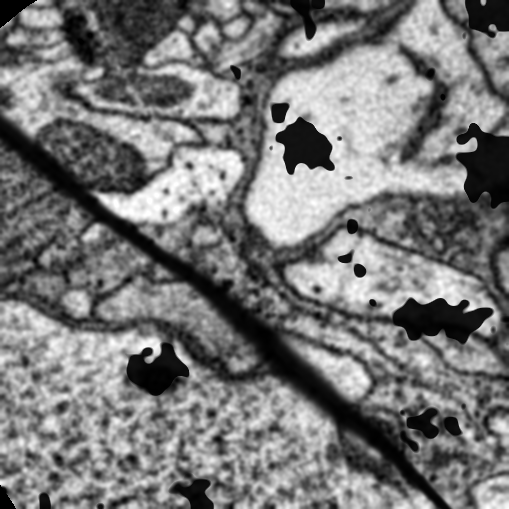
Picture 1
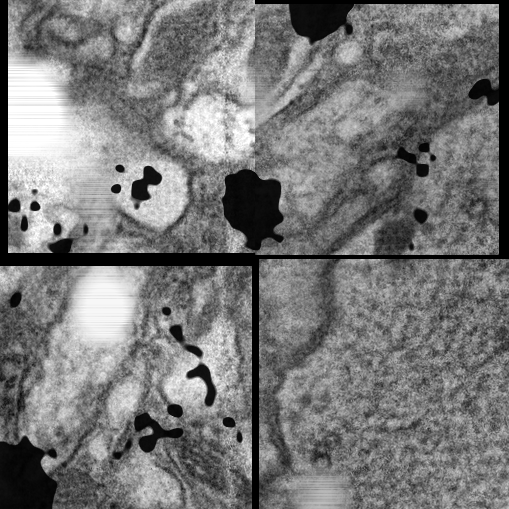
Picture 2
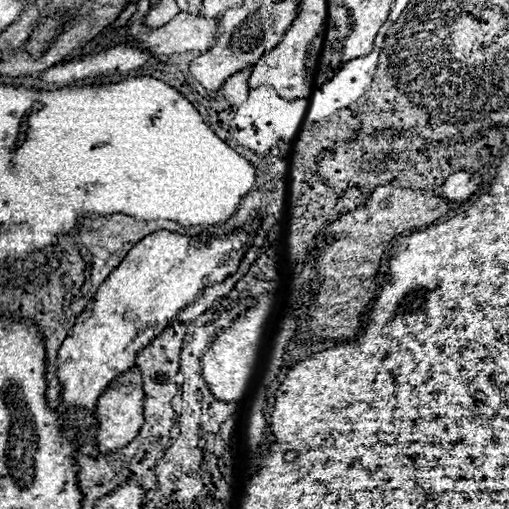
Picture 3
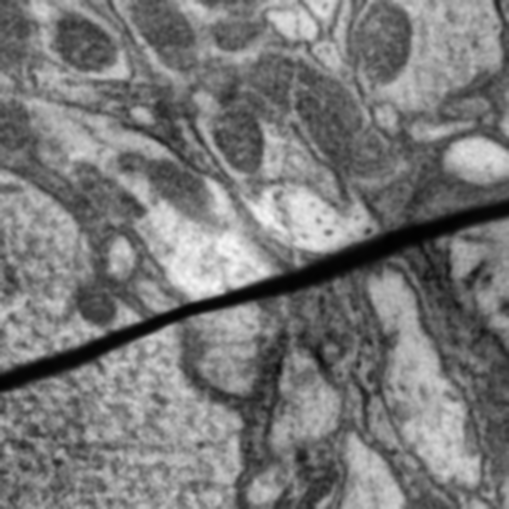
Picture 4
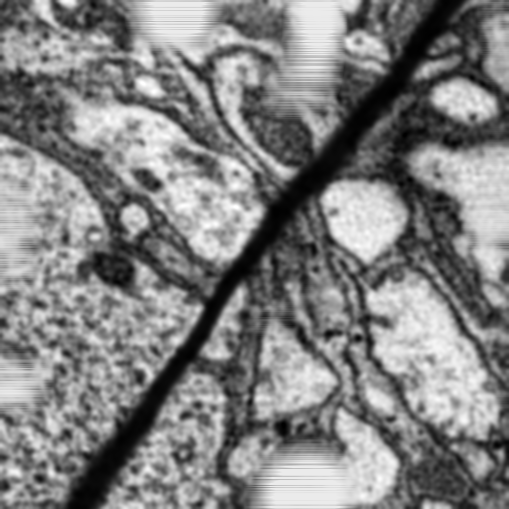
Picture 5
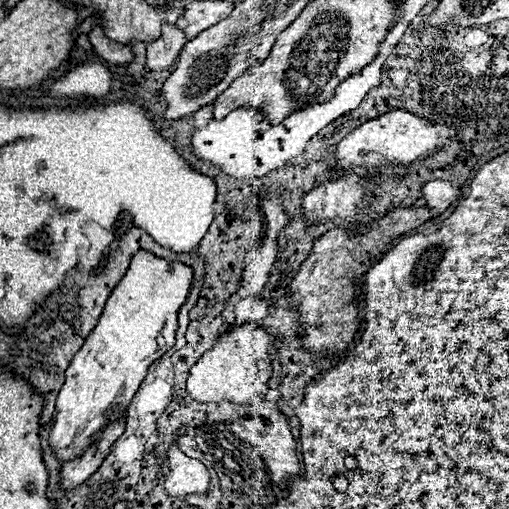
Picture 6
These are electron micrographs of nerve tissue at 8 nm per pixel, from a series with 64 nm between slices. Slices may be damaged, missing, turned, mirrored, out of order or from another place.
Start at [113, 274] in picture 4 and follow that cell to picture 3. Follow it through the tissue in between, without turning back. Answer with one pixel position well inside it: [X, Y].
[461, 184]

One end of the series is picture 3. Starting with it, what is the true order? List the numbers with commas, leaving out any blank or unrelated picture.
3, 1, 6, 2, 5, 4

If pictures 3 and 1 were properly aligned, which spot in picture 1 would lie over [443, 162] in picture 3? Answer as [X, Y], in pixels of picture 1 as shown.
[68, 276]

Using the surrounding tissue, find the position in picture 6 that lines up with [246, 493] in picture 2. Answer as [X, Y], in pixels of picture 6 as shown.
[273, 494]

